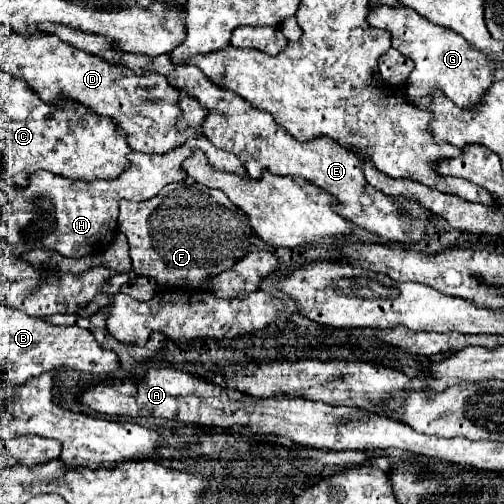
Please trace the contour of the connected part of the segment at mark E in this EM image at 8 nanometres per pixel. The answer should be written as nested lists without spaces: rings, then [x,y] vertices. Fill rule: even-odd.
[[[42,23],[38,27],[78,49],[84,49],[92,55],[102,57],[108,63],[114,63],[114,65],[122,63],[124,67],[132,69],[136,75],[142,75],[142,73],[164,75],[172,87],[182,89],[188,97],[196,99],[200,105],[204,105],[208,109],[208,115],[202,123],[204,135],[208,131],[208,141],[212,141],[212,145],[218,145],[220,149],[224,147],[226,151],[234,153],[242,161],[242,165],[246,167],[246,171],[252,179],[258,179],[262,175],[262,171],[266,171],[266,169],[274,175],[290,175],[290,177],[298,175],[298,177],[306,179],[308,183],[330,193],[336,199],[336,213],[342,213],[342,217],[350,219],[358,227],[366,227],[368,231],[372,231],[374,235],[378,235],[386,241],[398,241],[398,243],[420,241],[426,237],[424,231],[436,223],[436,215],[430,215],[428,209],[424,209],[422,205],[416,205],[416,201],[408,201],[406,197],[396,197],[396,199],[384,197],[384,193],[372,189],[364,179],[360,159],[352,151],[342,149],[340,145],[336,145],[336,141],[332,141],[328,137],[316,137],[306,143],[294,141],[290,133],[278,129],[278,125],[274,123],[270,113],[252,109],[240,97],[234,97],[234,93],[218,89],[194,65],[174,65],[168,55],[148,57],[148,55],[136,55],[136,53],[122,53],[122,51],[114,49],[114,43],[110,39],[106,39],[102,35],[82,33],[68,25]]]

